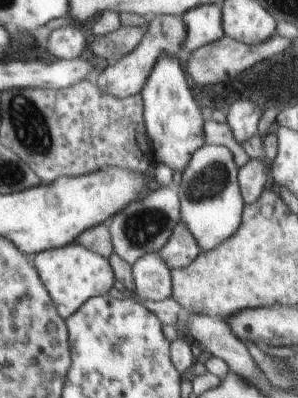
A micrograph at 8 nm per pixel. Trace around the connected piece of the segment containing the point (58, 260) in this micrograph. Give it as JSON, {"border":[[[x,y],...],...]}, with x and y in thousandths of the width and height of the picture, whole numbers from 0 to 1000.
{"border":[[[258,611],[131,633],[107,643],[107,661],[144,724],[185,764],[191,789],[211,804],[248,789],[292,754],[362,741],[383,719],[383,683],[362,653]]]}

